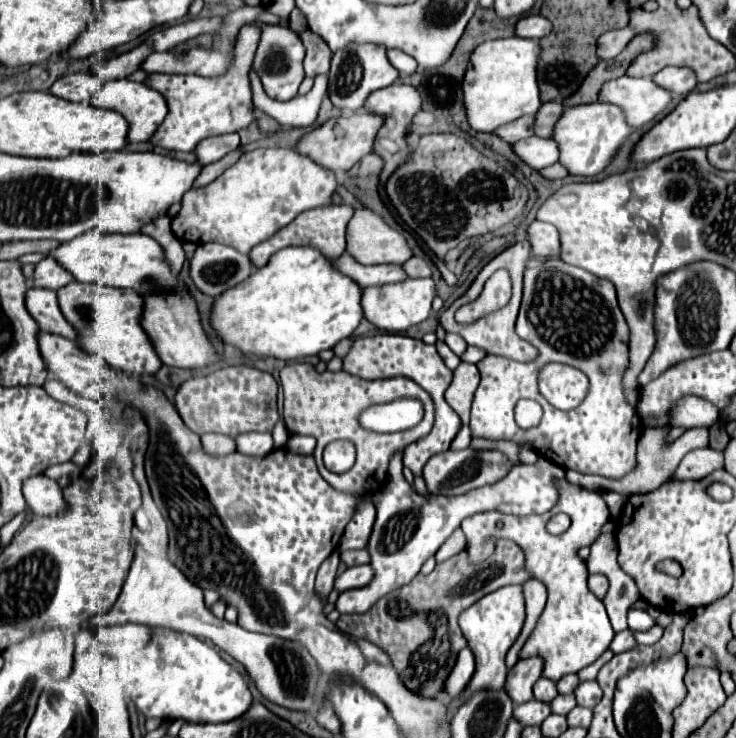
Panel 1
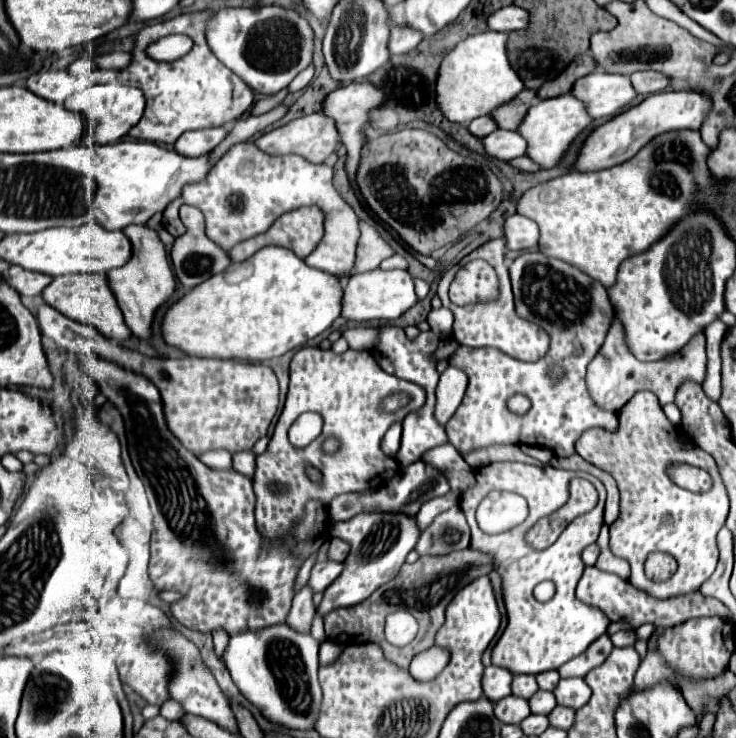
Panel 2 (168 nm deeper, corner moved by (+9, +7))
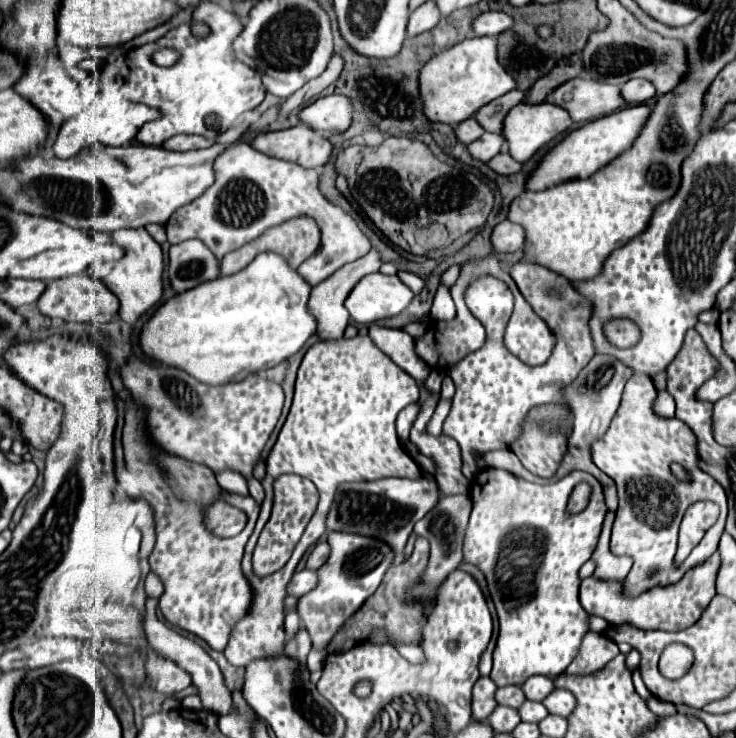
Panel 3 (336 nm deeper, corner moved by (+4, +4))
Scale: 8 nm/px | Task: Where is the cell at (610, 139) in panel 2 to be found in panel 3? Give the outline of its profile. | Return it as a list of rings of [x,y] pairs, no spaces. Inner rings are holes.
[[[646,104],[642,106],[630,106],[624,110],[614,112],[612,116],[604,116],[598,120],[592,120],[576,130],[572,130],[568,136],[564,136],[556,146],[552,146],[536,164],[536,168],[530,172],[526,180],[526,190],[546,190],[556,184],[562,184],[572,178],[588,178],[598,168],[608,164],[612,158],[616,158],[620,152],[630,148],[632,140],[636,138],[636,132],[644,126],[644,120],[648,118],[650,108]]]

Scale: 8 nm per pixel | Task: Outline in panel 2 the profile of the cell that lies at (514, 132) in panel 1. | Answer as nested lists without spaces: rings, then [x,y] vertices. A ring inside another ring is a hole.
[[[479,117],[479,119],[475,119],[475,121],[471,121],[469,123],[469,131],[473,133],[473,135],[477,135],[477,137],[487,137],[489,133],[493,133],[493,131],[497,131],[499,129],[499,125],[497,125],[497,121],[493,119],[493,117]]]

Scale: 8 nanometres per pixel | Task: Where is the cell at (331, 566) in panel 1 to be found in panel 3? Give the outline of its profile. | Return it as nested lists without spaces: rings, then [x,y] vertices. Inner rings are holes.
[[[298,632],[292,640],[286,642],[286,648],[284,648],[284,654],[290,656],[292,660],[296,660],[298,664],[306,664],[306,658],[308,658],[308,652],[310,652],[310,640],[308,640],[308,634],[306,632]]]

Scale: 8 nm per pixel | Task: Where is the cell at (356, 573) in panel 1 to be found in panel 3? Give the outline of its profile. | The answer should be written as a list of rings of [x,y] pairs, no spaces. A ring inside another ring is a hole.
[[[300,570],[296,574],[292,574],[288,586],[286,586],[286,594],[288,596],[304,596],[304,592],[310,592],[316,586],[316,572],[314,570]]]

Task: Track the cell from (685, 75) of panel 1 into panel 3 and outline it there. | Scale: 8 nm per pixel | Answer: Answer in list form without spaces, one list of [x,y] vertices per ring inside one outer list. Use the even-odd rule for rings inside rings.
[[[642,78],[636,80],[628,80],[622,86],[622,96],[626,104],[642,104],[642,102],[650,102],[656,96],[656,88]]]

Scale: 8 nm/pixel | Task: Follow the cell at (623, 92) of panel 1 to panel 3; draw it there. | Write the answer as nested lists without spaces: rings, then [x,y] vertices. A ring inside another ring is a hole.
[[[580,76],[552,90],[546,102],[568,110],[574,122],[590,122],[606,114],[612,114],[624,106],[624,98],[620,96],[620,86]]]

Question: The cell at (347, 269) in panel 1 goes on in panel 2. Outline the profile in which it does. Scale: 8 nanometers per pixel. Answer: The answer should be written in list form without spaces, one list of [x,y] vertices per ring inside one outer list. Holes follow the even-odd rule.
[[[253,141],[239,143],[219,159],[219,163],[203,181],[187,185],[183,203],[179,195],[167,205],[163,211],[163,227],[173,237],[185,233],[185,225],[179,219],[181,205],[193,205],[201,209],[205,215],[205,235],[227,251],[237,243],[267,231],[271,223],[285,211],[293,211],[303,205],[317,205],[325,213],[325,237],[305,259],[305,263],[337,277],[349,277],[353,271],[355,247],[359,239],[357,215],[333,187],[333,167],[325,163],[315,165],[301,155],[269,155]]]

